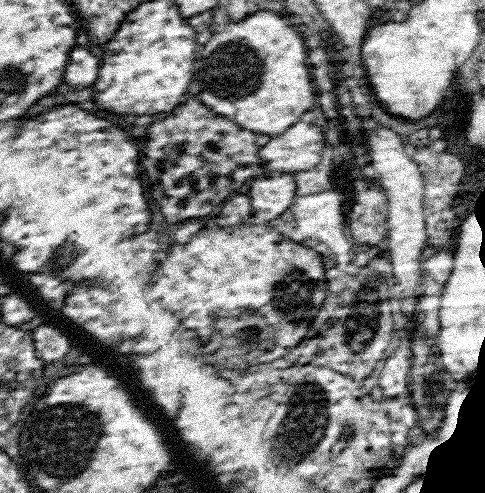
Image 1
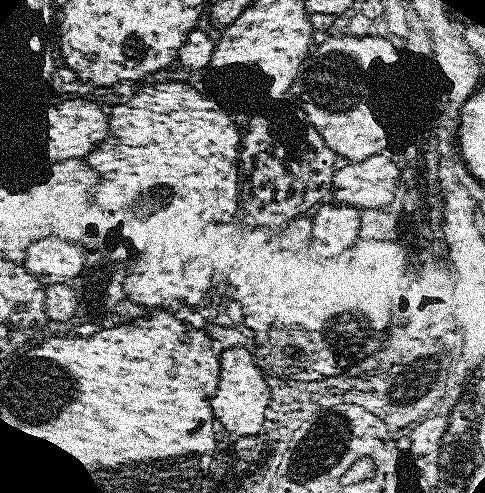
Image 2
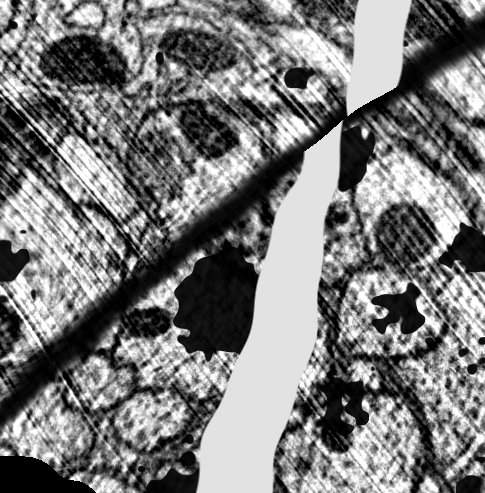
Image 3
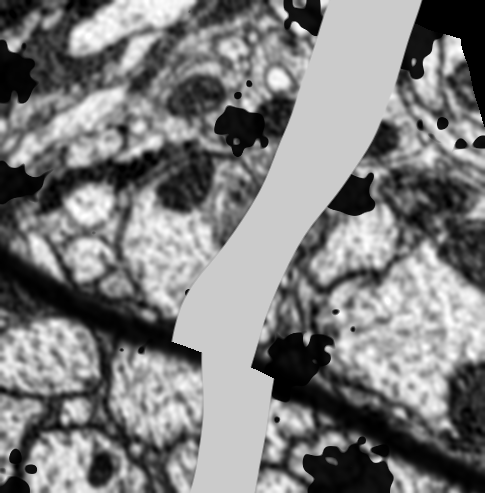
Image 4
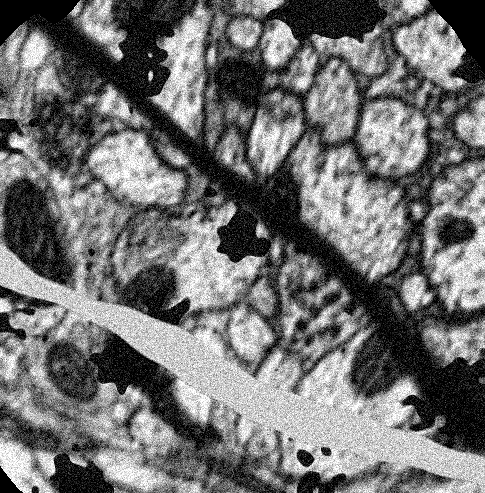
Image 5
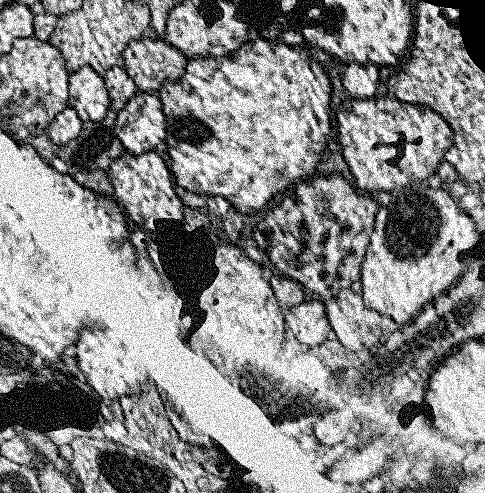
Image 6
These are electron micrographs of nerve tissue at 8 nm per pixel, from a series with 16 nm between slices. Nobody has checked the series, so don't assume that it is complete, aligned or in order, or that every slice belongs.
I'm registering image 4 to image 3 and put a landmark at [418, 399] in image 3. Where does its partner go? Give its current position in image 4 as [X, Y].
[23, 434]

